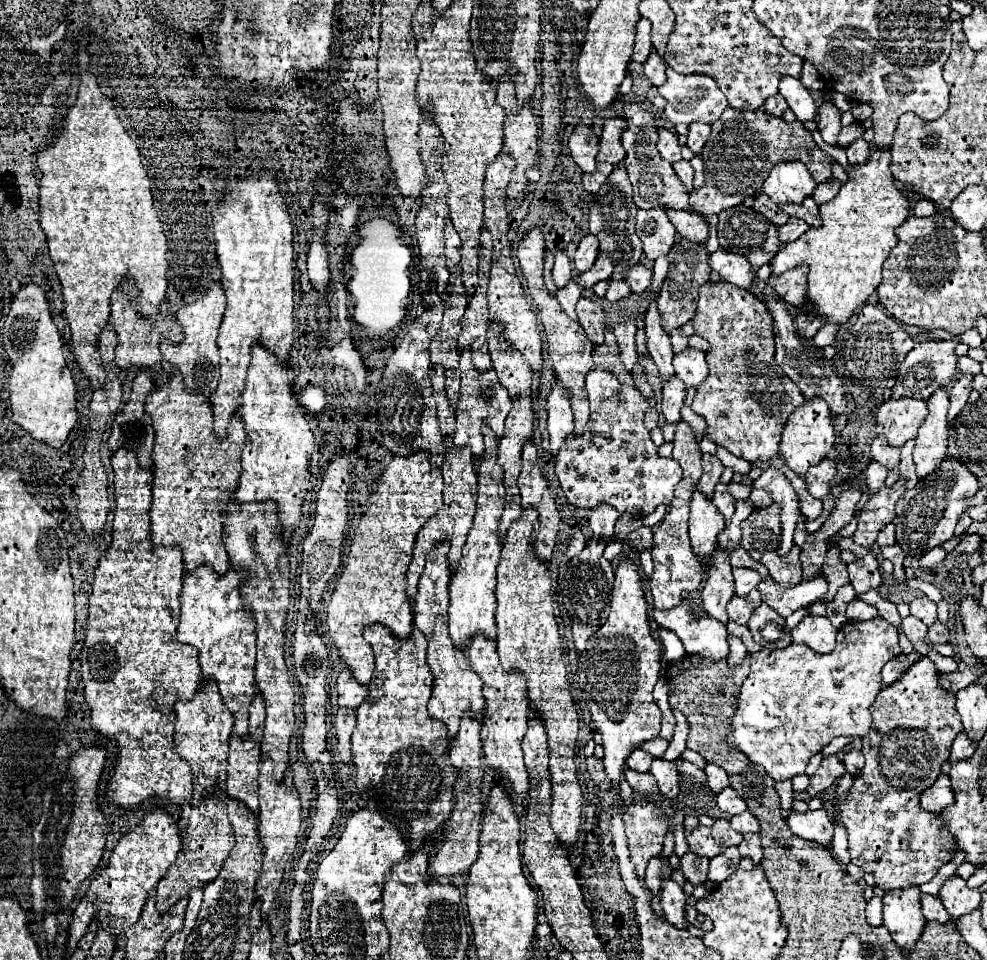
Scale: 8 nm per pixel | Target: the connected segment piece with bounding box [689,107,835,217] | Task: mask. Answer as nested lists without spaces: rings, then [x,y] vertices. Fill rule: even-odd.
[[[727,107],[719,121],[711,125],[711,135],[703,147],[701,159],[705,163],[705,185],[693,189],[689,201],[693,211],[705,217],[741,205],[749,197],[749,189],[759,191],[769,171],[781,161],[805,163],[815,183],[823,183],[833,175],[829,167],[835,161],[817,147],[803,123],[795,121],[789,125],[781,117],[769,115],[761,109],[741,111],[731,107]]]

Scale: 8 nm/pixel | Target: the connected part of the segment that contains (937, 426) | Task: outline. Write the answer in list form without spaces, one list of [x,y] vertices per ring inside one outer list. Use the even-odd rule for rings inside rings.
[[[937,389],[931,399],[927,401],[929,405],[929,415],[919,427],[919,435],[915,439],[915,451],[913,451],[913,461],[915,461],[915,471],[917,477],[923,479],[931,471],[939,469],[939,463],[943,463],[947,453],[947,409],[949,409],[949,395],[945,389]]]

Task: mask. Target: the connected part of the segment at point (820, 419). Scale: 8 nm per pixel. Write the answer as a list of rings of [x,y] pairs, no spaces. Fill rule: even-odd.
[[[815,397],[805,401],[803,407],[797,407],[793,415],[787,419],[781,433],[779,455],[787,461],[791,471],[799,473],[799,469],[809,469],[811,465],[825,459],[827,453],[833,449],[833,443],[835,443],[835,433],[833,433],[833,419],[829,407],[821,397]]]

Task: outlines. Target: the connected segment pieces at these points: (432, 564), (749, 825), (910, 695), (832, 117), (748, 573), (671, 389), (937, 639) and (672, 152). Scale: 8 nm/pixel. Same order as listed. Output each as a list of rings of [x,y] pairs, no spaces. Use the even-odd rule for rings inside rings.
[[[443,539],[443,543],[437,543],[435,549],[429,551],[427,563],[423,569],[423,577],[420,577],[417,597],[415,597],[415,625],[427,639],[427,663],[433,673],[433,695],[429,699],[429,715],[435,719],[441,719],[449,727],[451,739],[455,737],[455,731],[459,729],[459,719],[465,711],[473,711],[473,715],[483,717],[485,709],[485,697],[481,695],[481,677],[469,667],[469,659],[465,657],[455,643],[451,643],[451,637],[447,635],[447,607],[449,607],[449,579],[451,579],[451,567],[447,561],[449,543]]]
[[[751,811],[739,813],[735,817],[731,817],[731,825],[735,831],[739,833],[749,833],[749,831],[759,831],[759,821],[755,819],[755,815]]]
[[[919,659],[911,669],[891,687],[883,689],[871,705],[873,725],[863,737],[863,755],[867,759],[863,771],[855,775],[847,795],[837,799],[837,821],[847,829],[851,863],[865,873],[875,875],[875,883],[883,889],[907,889],[919,887],[931,881],[937,871],[953,859],[955,839],[947,827],[943,827],[941,815],[933,815],[919,805],[921,793],[935,783],[941,773],[941,765],[949,759],[951,743],[957,733],[963,731],[959,713],[955,711],[955,695],[949,695],[939,685],[939,671],[931,659]]]
[[[823,101],[817,113],[817,123],[819,123],[819,133],[823,141],[829,145],[835,145],[837,135],[841,131],[841,111],[831,101]]]
[[[733,569],[733,577],[735,577],[735,593],[739,597],[745,597],[761,581],[761,575],[753,569]]]
[[[679,377],[667,381],[663,385],[663,415],[665,415],[665,421],[667,423],[679,423],[681,421],[681,415],[679,415],[679,409],[683,407],[683,401],[685,401],[685,387],[683,387],[683,381]]]
[[[935,621],[931,627],[929,627],[929,639],[933,643],[947,643],[947,637],[949,637],[949,627],[941,621]]]
[[[659,129],[659,143],[657,143],[657,149],[661,153],[663,159],[667,159],[669,163],[675,163],[681,159],[681,147],[677,143],[677,135],[671,133],[669,129]]]

